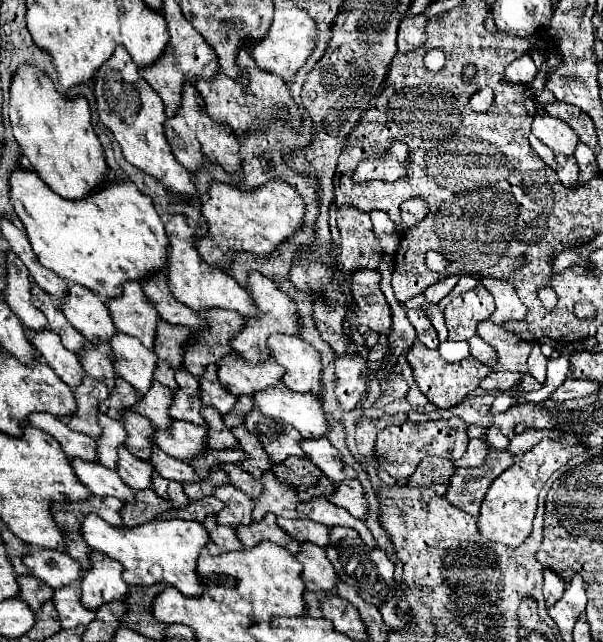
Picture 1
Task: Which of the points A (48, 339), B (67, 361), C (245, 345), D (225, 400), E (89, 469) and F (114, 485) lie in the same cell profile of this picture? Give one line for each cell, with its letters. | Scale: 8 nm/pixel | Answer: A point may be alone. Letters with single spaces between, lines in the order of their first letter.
A B
C
D
E F

